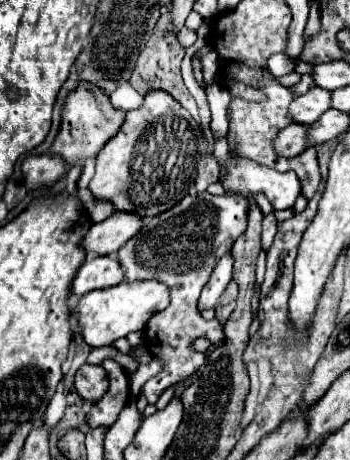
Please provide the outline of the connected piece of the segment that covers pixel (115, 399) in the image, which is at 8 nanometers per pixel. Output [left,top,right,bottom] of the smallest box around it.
[89,360,129,428]

